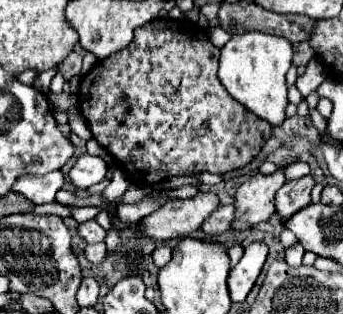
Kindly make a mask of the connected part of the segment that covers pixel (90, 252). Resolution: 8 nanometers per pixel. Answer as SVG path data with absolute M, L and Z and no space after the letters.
M95 243L95 245L87 245L83 253L85 253L85 257L87 257L93 265L101 265L101 263L105 261L107 249L105 249L105 243Z

